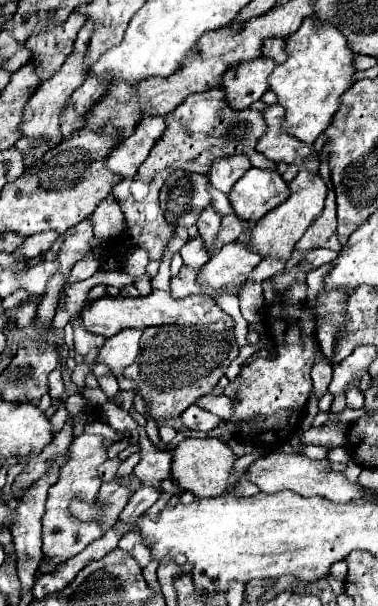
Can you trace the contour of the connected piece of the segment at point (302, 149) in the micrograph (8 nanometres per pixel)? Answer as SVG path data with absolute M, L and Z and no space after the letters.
M270 105L262 111L264 121L266 121L266 135L260 139L256 149L264 153L272 161L284 161L284 163L294 163L294 165L306 165L312 171L318 171L320 165L320 155L314 157L314 145L304 143L296 137L286 135L282 129L284 121L284 107Z

